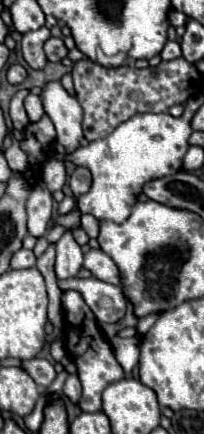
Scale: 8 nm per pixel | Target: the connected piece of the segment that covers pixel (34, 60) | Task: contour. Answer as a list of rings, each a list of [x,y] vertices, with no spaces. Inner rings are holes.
[[[41,27],[37,31],[23,35],[21,51],[23,51],[23,59],[27,61],[27,65],[31,69],[43,69],[45,67],[47,59],[45,59],[45,53],[43,53],[43,45],[49,37],[51,37],[51,31],[47,27]]]

